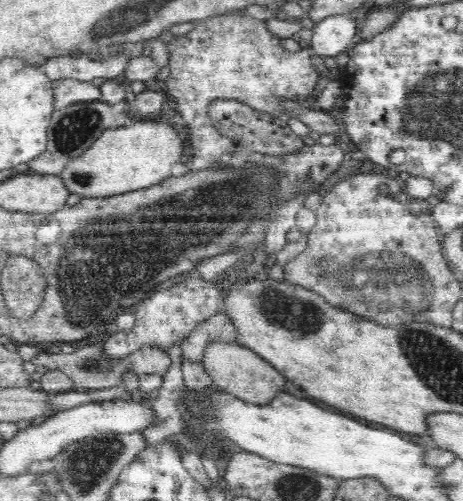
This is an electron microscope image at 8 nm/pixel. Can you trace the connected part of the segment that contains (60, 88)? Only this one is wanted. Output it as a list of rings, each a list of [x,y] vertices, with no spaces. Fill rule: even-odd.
[[[60,79],[52,82],[54,94],[54,110],[69,106],[76,102],[101,100],[99,88],[90,82],[78,82],[72,79]]]

